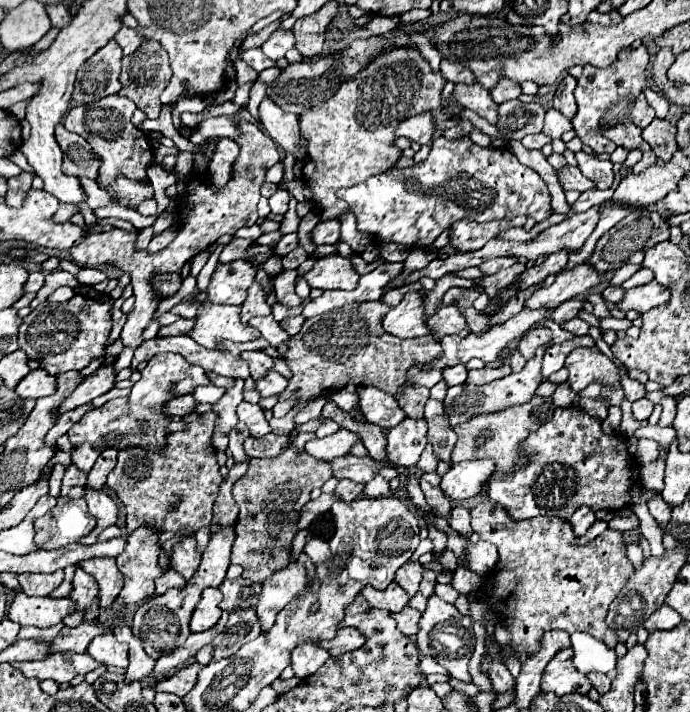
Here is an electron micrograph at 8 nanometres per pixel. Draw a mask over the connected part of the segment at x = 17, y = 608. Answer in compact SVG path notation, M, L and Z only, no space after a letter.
M20 591L10 603L6 617L18 625L32 625L44 629L58 625L68 613L72 613L72 599L56 601L52 597L28 597Z

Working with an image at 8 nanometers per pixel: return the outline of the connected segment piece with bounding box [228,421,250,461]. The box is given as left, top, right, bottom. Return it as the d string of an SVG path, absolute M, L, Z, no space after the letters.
M242 421L238 423L236 429L232 429L228 449L234 453L234 455L232 455L234 461L244 461L244 459L246 459L246 455L242 453L242 451L244 451L244 449L242 449L242 443L244 443L244 439L246 439L248 435L250 435L250 431L248 431L248 427L246 427Z

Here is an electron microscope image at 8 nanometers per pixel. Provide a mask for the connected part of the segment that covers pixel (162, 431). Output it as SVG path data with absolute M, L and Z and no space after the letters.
M176 353L154 355L148 361L148 365L142 369L142 379L138 383L134 383L128 397L112 399L106 405L94 409L92 413L86 413L84 419L80 419L68 431L68 437L70 437L72 445L84 443L84 441L90 441L94 445L102 445L102 435L116 431L116 433L122 433L126 437L118 443L110 443L110 447L124 449L128 445L140 445L144 449L160 451L164 447L164 437L168 435L166 425L170 421L170 417L164 415L164 411L162 411L164 401L170 401L178 395L192 393L192 389L198 385L210 385L210 379L206 377L204 369L190 365L182 355L176 355Z

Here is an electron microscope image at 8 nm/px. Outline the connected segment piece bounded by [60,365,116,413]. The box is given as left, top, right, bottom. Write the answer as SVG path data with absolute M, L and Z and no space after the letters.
M104 365L98 371L94 371L92 375L88 375L68 397L68 401L64 401L64 405L60 405L60 413L70 411L78 405L90 403L94 397L108 393L112 387L116 385L116 369L114 365Z

